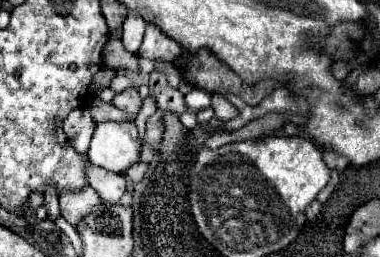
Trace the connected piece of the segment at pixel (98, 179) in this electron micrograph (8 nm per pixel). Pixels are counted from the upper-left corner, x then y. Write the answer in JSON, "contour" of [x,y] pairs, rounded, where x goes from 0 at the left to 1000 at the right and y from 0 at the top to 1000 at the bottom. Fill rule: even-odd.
{"contour":[[[226,626],[226,673],[237,681],[237,728],[263,759],[268,790],[311,790],[326,728],[332,728],[332,689],[295,681],[274,658],[247,650],[237,626]]]}

